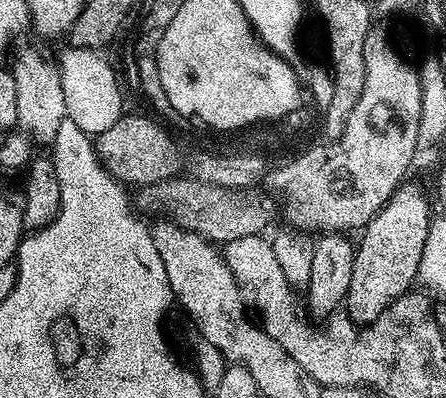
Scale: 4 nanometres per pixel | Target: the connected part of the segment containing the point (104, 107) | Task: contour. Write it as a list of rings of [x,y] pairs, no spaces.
[[[66,47],[66,52],[59,56],[61,81],[63,82],[63,98],[68,119],[75,121],[83,131],[96,134],[115,126],[115,122],[123,114],[121,108],[121,88],[117,85],[117,76],[113,68],[104,60],[100,51],[91,48]]]

